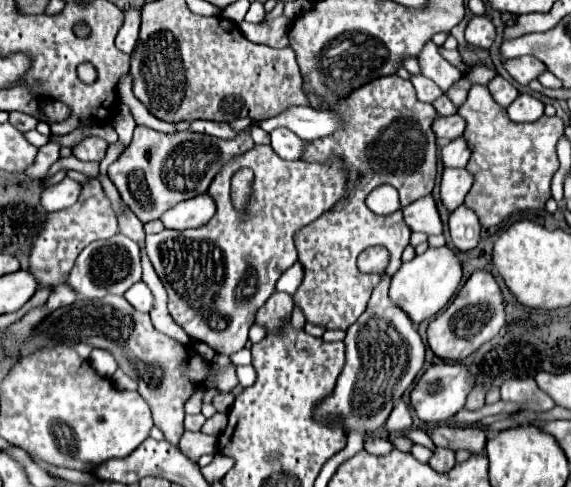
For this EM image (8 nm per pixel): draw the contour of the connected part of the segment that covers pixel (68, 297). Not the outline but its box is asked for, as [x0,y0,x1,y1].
[45,284,77,312]

